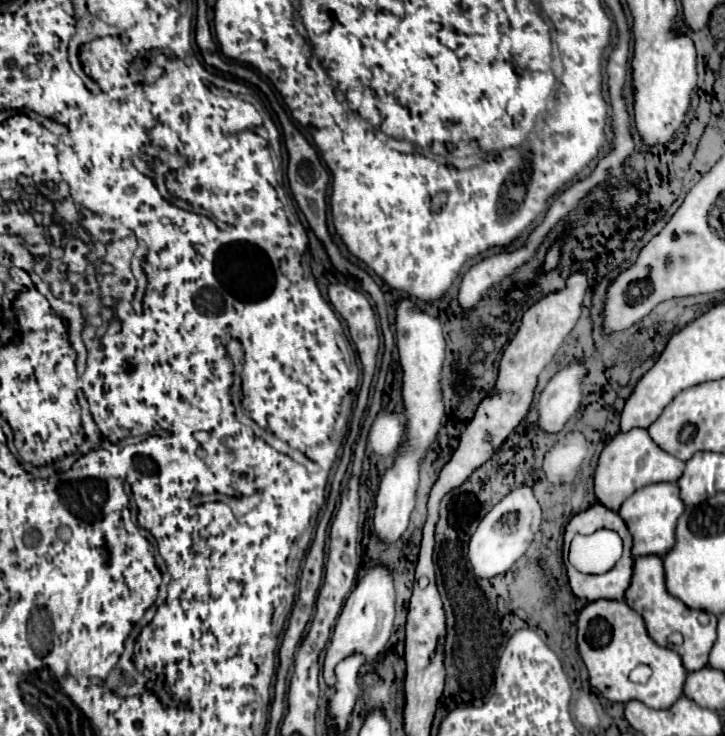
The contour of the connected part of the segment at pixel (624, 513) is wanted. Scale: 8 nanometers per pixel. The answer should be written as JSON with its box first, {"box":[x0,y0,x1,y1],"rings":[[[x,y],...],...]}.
{"box":[620,483,684,557],"rings":[[[656,483],[656,485],[646,485],[638,491],[634,491],[620,507],[620,517],[628,525],[628,531],[632,533],[634,547],[632,547],[632,557],[640,555],[658,555],[664,557],[672,545],[674,545],[674,529],[676,529],[676,519],[684,511],[684,503],[680,501],[678,495],[678,483]]]}

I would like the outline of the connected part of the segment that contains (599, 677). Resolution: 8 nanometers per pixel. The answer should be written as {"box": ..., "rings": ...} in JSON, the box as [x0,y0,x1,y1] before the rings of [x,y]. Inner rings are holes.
{"box":[576,599,686,709],"rings":[[[608,599],[592,601],[590,605],[586,605],[580,611],[576,625],[578,625],[578,651],[580,651],[580,657],[586,663],[588,673],[590,673],[590,685],[596,687],[606,699],[620,701],[620,703],[638,699],[638,701],[646,703],[652,709],[668,709],[682,695],[682,685],[684,685],[684,679],[686,679],[686,669],[684,669],[684,665],[680,661],[680,655],[676,651],[672,651],[672,649],[656,645],[648,637],[642,617],[634,609],[630,609],[624,601],[608,601]],[[640,663],[646,663],[646,665],[652,667],[652,675],[650,675],[646,685],[636,685],[636,683],[628,681],[628,673],[636,665],[640,665]]]}

